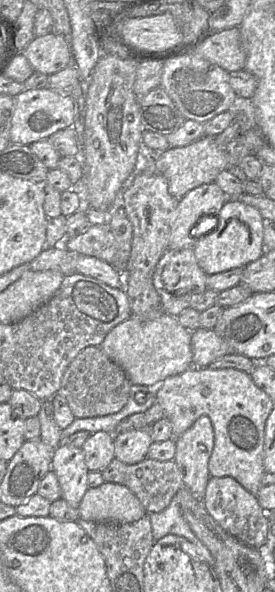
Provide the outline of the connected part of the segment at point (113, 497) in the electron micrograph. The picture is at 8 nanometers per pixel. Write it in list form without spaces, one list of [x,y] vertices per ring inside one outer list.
[[[112,482],[88,488],[78,511],[82,520],[119,524],[138,521],[147,514],[140,500],[129,488]]]

